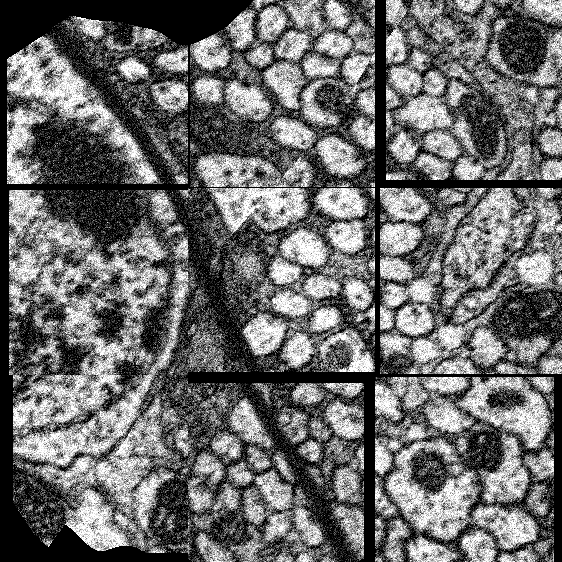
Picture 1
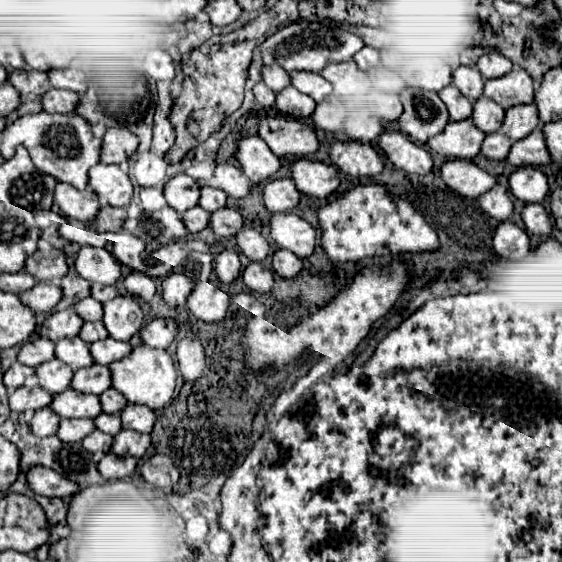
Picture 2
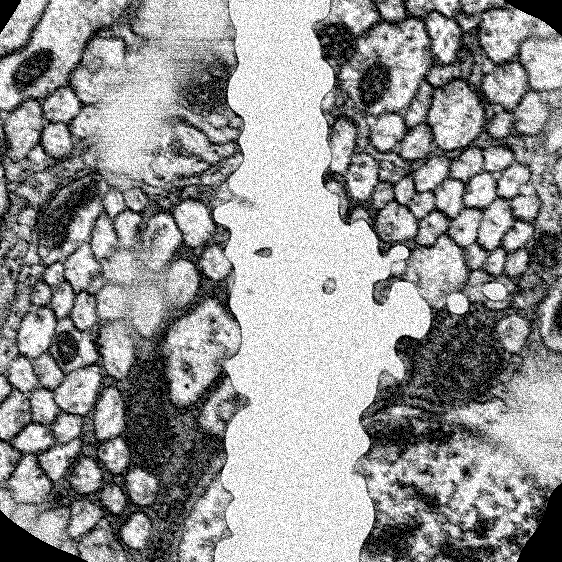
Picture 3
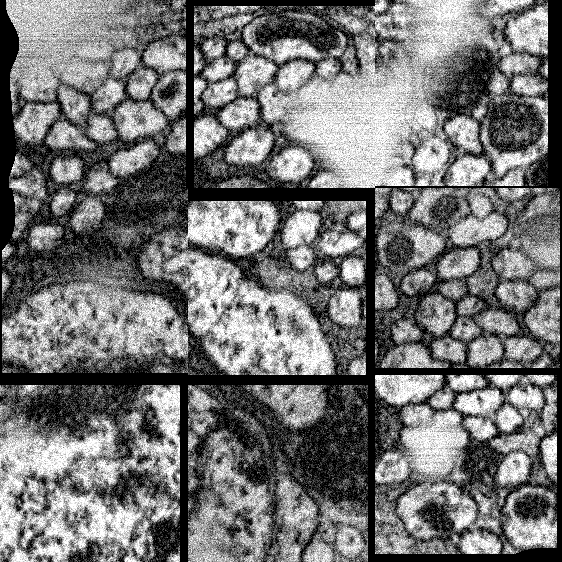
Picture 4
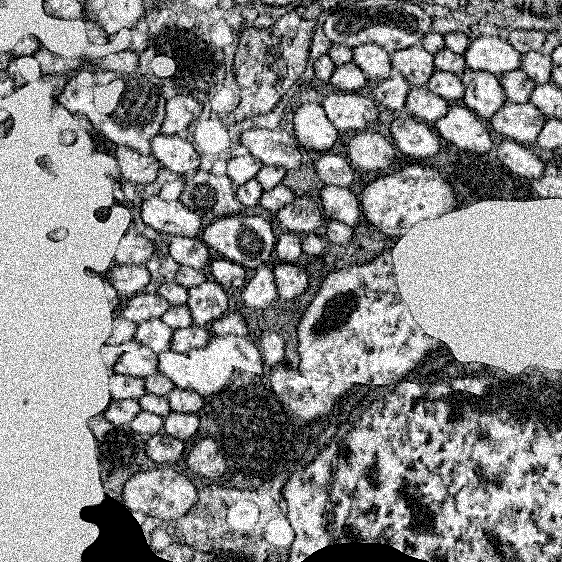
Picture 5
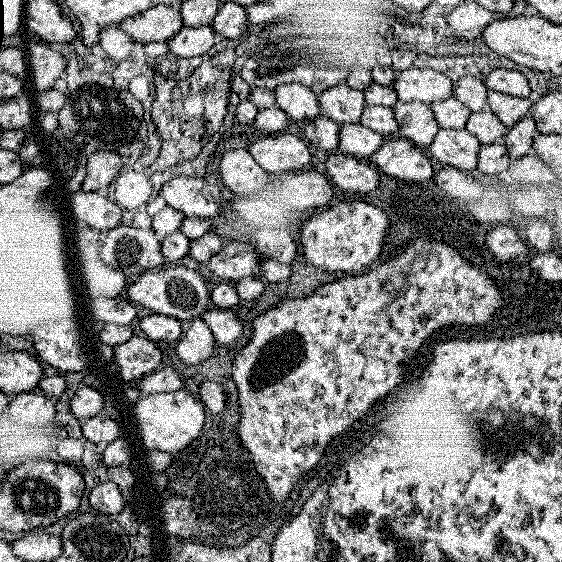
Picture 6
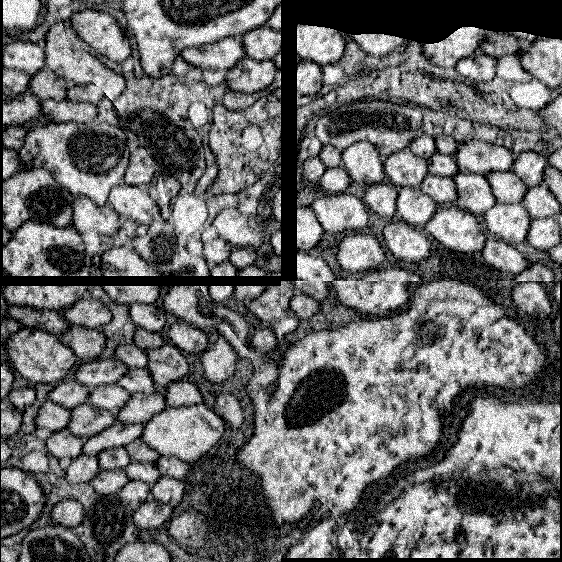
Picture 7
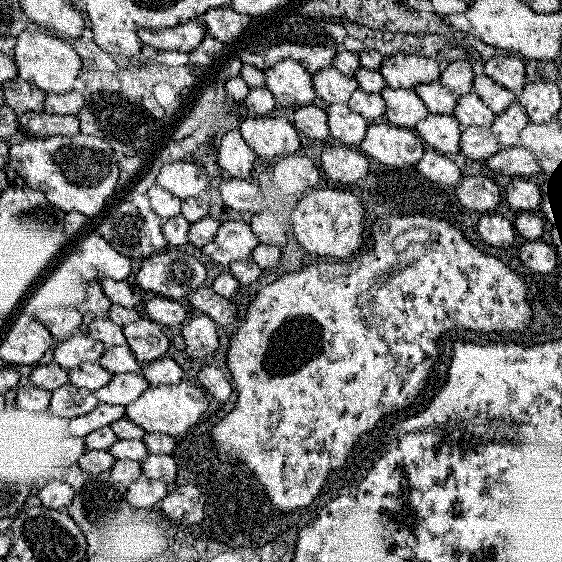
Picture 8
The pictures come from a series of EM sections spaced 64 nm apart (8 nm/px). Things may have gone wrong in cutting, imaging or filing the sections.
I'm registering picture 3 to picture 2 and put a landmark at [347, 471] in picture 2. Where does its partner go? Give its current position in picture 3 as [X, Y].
[419, 498]

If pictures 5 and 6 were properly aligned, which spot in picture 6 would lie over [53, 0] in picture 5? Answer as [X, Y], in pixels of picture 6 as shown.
[8, 56]

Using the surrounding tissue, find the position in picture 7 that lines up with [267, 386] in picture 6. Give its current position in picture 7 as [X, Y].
[303, 423]

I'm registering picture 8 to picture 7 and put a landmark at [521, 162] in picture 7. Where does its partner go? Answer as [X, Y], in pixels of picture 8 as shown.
[453, 74]

